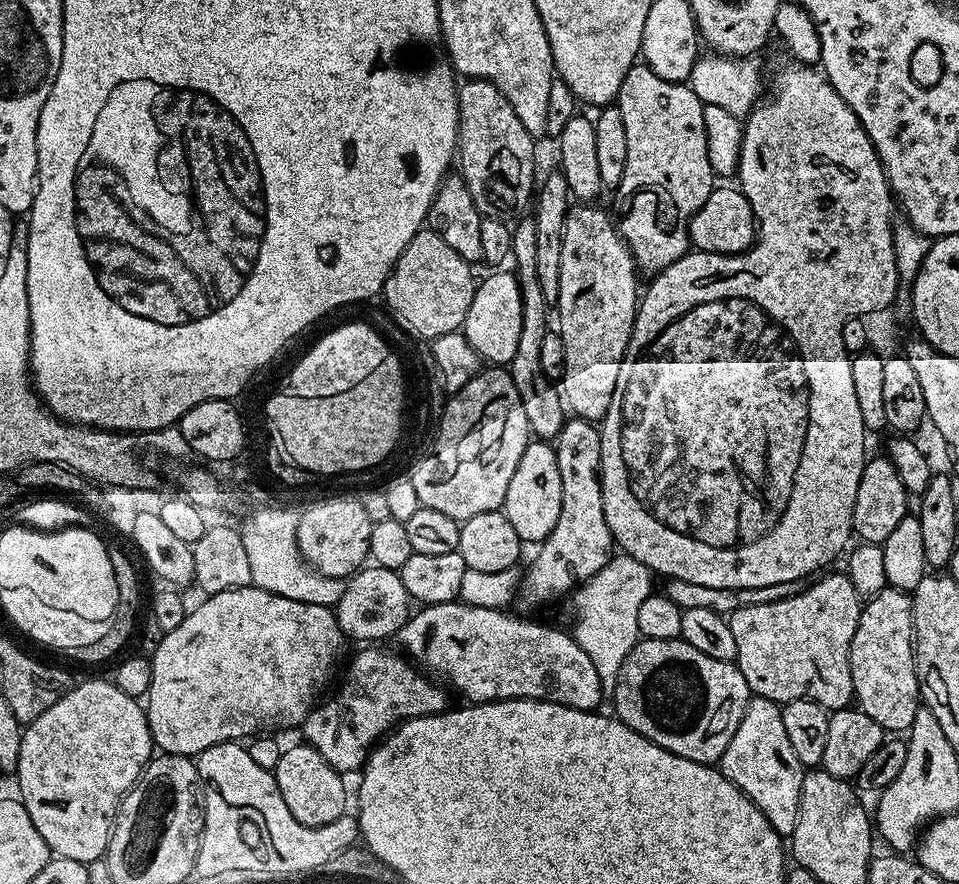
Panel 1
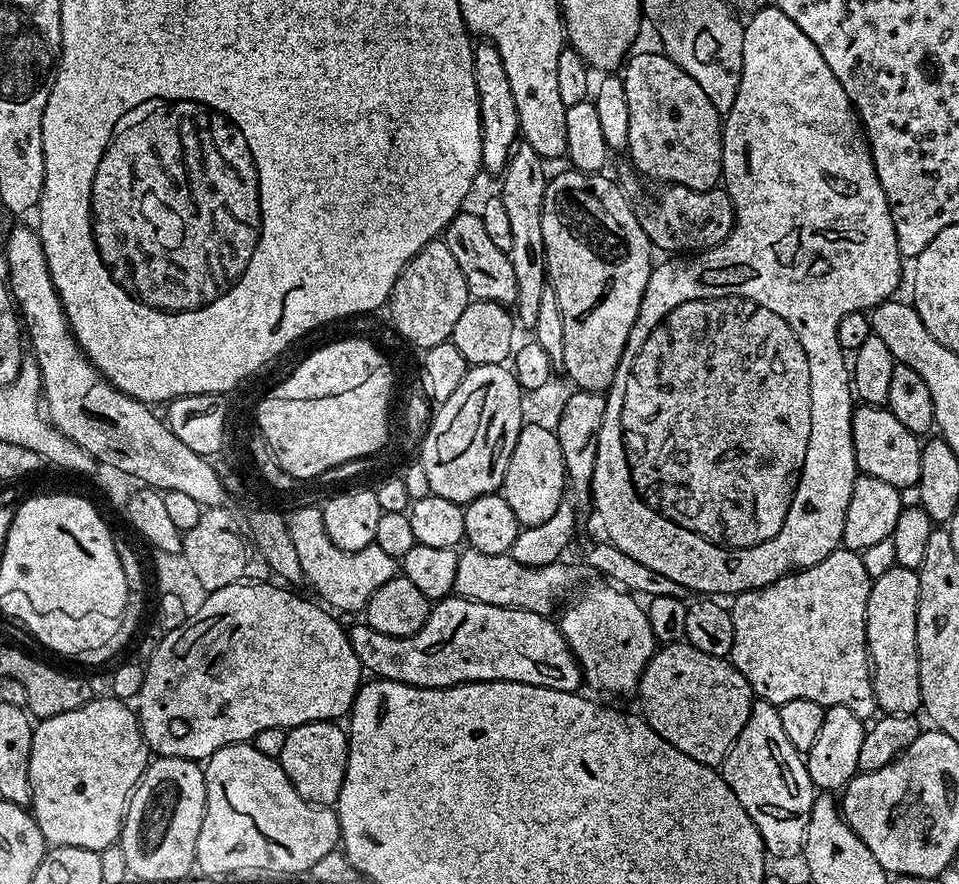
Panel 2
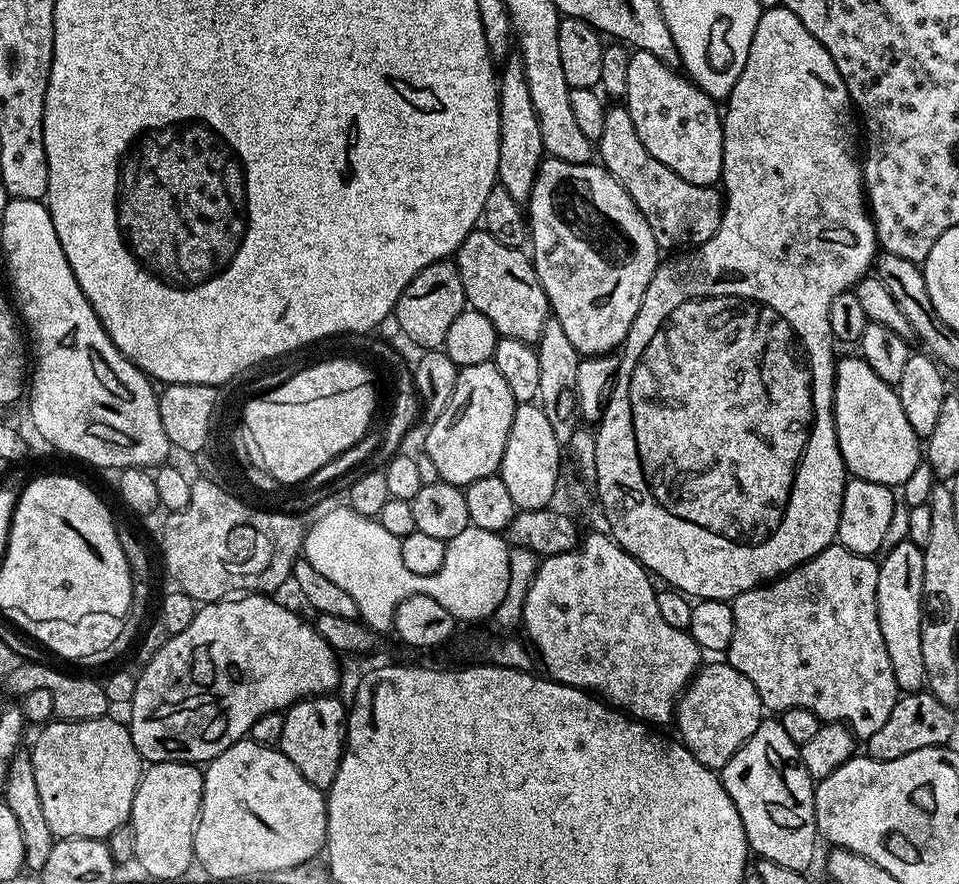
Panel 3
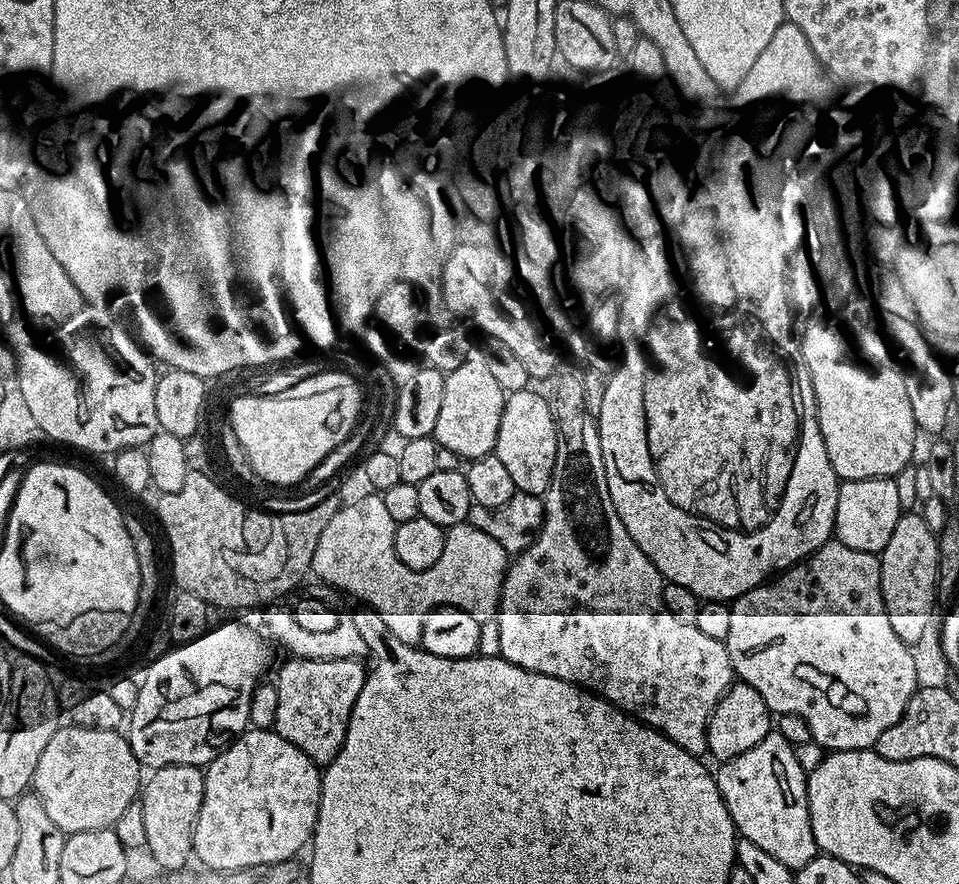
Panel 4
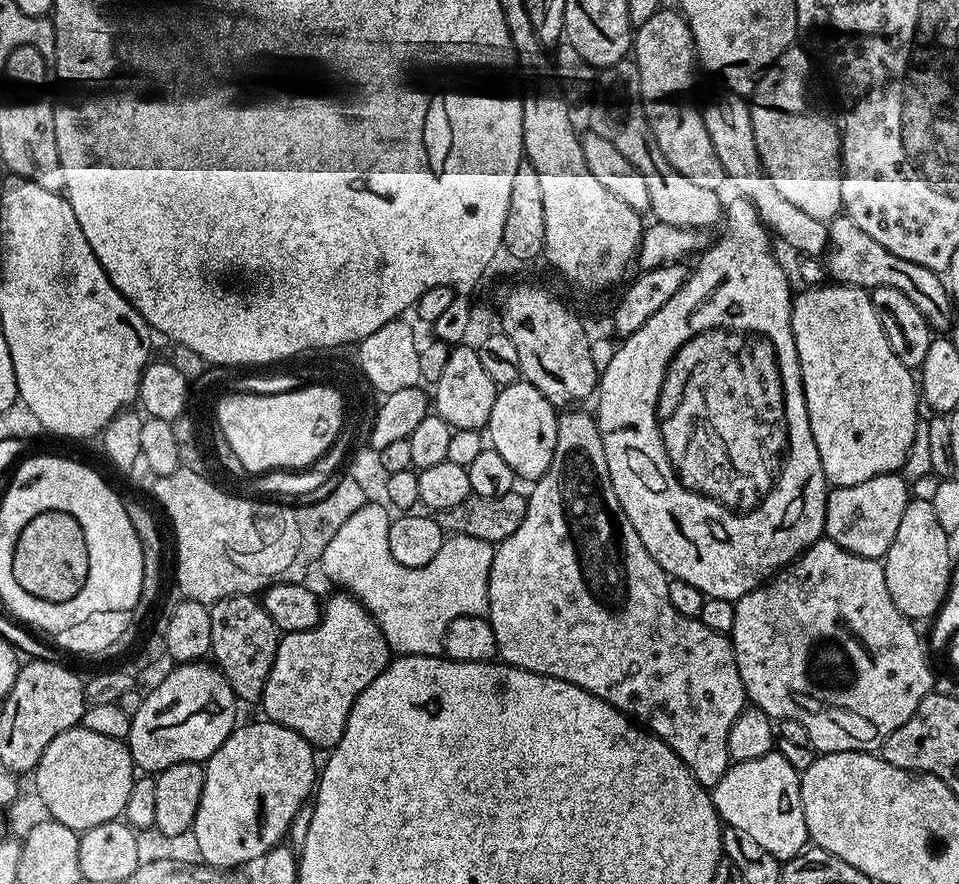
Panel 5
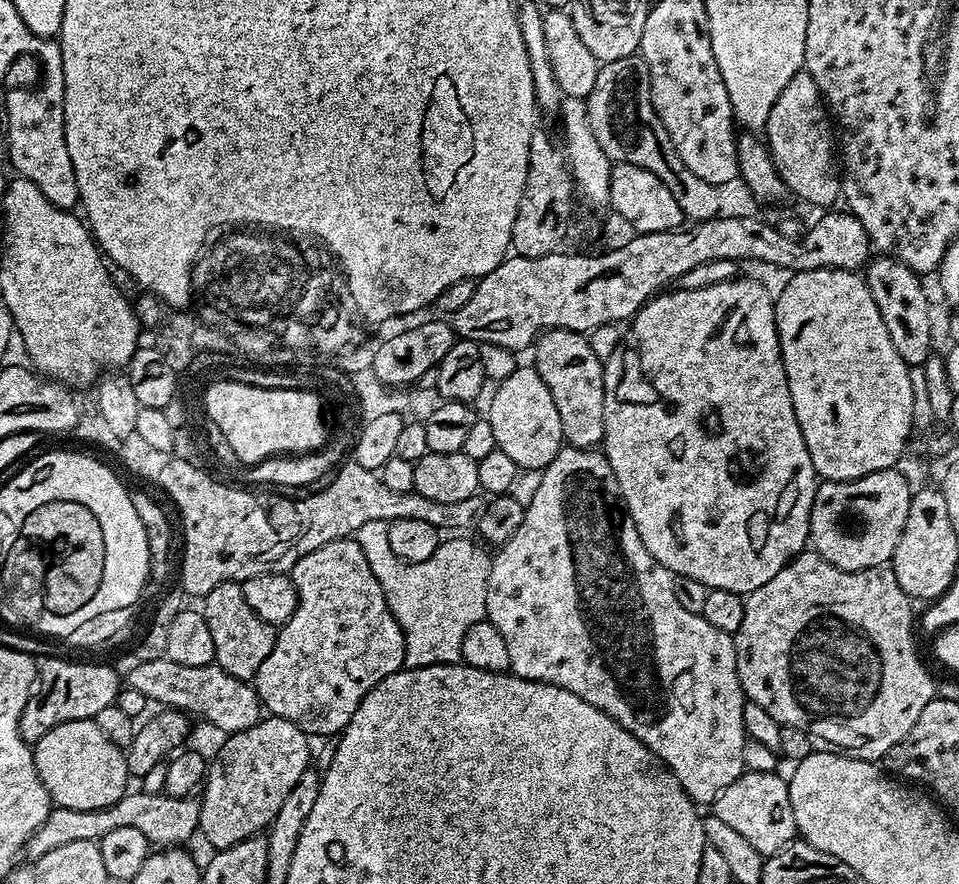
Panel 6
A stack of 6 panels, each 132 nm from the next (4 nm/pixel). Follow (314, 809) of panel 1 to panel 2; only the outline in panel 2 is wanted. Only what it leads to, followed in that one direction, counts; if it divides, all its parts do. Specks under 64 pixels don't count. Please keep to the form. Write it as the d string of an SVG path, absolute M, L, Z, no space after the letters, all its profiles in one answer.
M324 720L286 731L286 742L278 759L294 790L298 790L298 794L309 804L332 806L340 796L348 765L348 733L339 726L339 723Z

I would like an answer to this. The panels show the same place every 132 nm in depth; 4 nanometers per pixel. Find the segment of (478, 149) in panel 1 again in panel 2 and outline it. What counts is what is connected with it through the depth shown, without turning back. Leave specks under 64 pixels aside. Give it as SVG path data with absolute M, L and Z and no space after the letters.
M480 42L472 49L474 54L474 82L478 86L478 106L482 122L482 168L485 173L503 173L508 165L512 149L520 136L520 119L518 106L514 102L514 90L510 90L510 82L506 78L506 66L502 66L502 58L493 44Z

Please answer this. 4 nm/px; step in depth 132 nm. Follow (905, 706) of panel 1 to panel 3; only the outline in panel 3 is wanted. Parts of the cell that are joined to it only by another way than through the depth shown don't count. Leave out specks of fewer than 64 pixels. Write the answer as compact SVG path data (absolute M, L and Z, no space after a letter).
M914 541L898 542L894 550L884 552L878 564L878 626L882 630L882 642L886 642L886 654L890 654L890 666L894 666L894 678L901 693L918 692L925 687L922 662L922 614L924 613L924 550Z

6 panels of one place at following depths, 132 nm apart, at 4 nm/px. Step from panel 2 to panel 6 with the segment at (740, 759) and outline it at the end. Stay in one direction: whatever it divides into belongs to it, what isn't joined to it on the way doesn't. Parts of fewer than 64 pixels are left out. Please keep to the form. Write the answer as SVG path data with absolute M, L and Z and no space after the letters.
M744 771L741 776L716 799L714 814L726 822L733 830L738 830L742 838L754 846L764 857L769 857L774 852L779 852L787 844L793 843L797 835L794 810L790 806L788 781L779 771L750 772Z

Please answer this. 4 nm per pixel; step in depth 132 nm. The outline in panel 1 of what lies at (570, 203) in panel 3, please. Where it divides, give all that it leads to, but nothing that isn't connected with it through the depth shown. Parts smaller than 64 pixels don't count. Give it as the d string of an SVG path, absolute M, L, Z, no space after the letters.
M584 202L579 206L569 207L568 217L564 223L564 233L562 234L562 262L560 263L560 293L554 302L554 308L560 311L560 325L558 331L562 342L566 346L566 362L564 363L564 375L558 381L559 391L562 393L563 403L566 405L567 411L572 416L581 416L583 420L599 422L604 419L606 410L610 406L612 400L617 399L618 385L622 380L622 365L625 363L624 356L628 352L628 339L632 333L632 323L636 317L636 306L638 303L638 288L636 292L636 276L638 277L638 269L636 261L632 258L632 251L628 248L628 243L620 237L617 225L603 212L600 208L592 208L591 203Z

